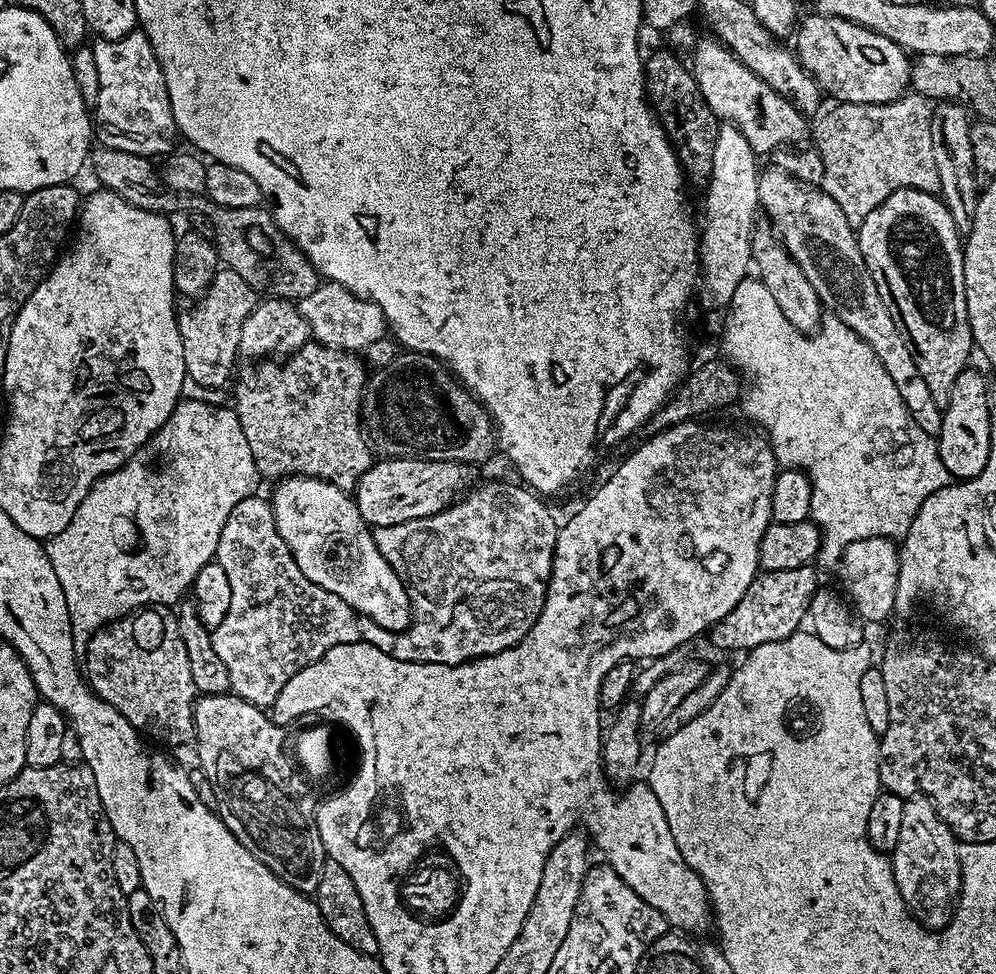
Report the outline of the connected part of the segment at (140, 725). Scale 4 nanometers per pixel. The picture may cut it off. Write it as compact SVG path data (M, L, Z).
M149 606L143 610L137 610L113 623L111 626L105 626L88 641L86 645L88 651L88 676L86 674L86 683L97 697L105 700L110 706L114 706L114 710L118 710L118 714L122 714L122 718L126 718L126 722L130 722L130 726L134 726L141 737L157 740L161 749L170 753L171 759L180 766L192 766L197 763L196 755L196 702L198 693L194 686L194 677L190 675L190 658L186 658L186 646L182 646L182 634L178 630L178 616L175 611L165 610L160 606Z

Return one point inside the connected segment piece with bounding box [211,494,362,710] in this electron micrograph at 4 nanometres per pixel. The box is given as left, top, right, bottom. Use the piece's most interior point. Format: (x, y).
(279, 622)

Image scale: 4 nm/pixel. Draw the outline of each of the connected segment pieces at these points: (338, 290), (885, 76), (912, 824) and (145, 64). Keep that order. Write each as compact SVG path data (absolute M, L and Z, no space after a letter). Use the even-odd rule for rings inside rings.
M323 281L311 296L297 301L299 312L308 323L311 337L328 348L362 352L372 343L387 337L390 325L380 306L357 296L341 283Z
M811 14L799 21L794 32L796 59L816 79L816 85L833 96L833 101L846 104L889 104L905 95L910 88L910 58L904 48L861 24L837 16Z
M926 797L904 800L902 830L898 830L898 842L890 859L898 894L902 894L916 921L929 930L947 929L960 898L960 844Z
M137 30L117 40L97 39L95 43L91 45L91 50L94 63L98 66L98 98L94 105L94 124L98 129L99 143L106 148L124 150L139 156L167 157L177 147L178 129L174 122L174 110L170 106L170 94L166 90L166 78L162 74L162 66L154 54L150 38L146 38L144 31Z

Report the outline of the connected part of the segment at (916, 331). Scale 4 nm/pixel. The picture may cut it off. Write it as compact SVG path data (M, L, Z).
M900 188L886 202L882 202L858 225L858 239L862 258L872 275L874 286L901 332L904 333L918 362L922 382L930 389L940 409L948 405L954 378L969 367L968 355L974 352L972 331L966 314L966 286L964 285L964 250L962 236L956 233L952 212L940 201L939 195L917 188Z

